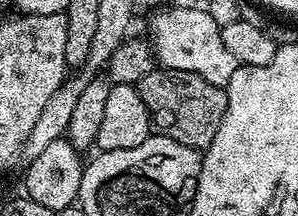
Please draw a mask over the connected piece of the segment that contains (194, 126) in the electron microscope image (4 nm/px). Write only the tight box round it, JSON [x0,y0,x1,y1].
[138,69,228,149]

